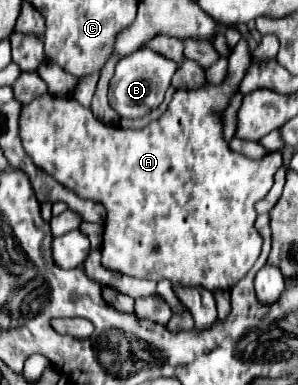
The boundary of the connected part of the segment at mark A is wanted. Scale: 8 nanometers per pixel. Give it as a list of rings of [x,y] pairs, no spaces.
[[[240,40],[236,44],[236,48],[232,50],[230,58],[228,58],[226,82],[222,82],[218,86],[206,84],[206,90],[176,90],[176,94],[172,96],[172,102],[168,104],[166,112],[156,122],[150,122],[148,126],[144,126],[140,130],[124,130],[120,126],[102,124],[100,120],[96,120],[92,116],[92,112],[88,108],[80,106],[74,98],[60,98],[60,96],[44,94],[44,96],[32,100],[30,104],[22,106],[18,132],[20,132],[22,148],[26,150],[26,154],[30,154],[32,162],[40,170],[46,170],[46,174],[50,174],[54,180],[62,182],[62,186],[66,186],[68,190],[74,190],[80,198],[88,198],[88,200],[98,202],[98,204],[102,204],[106,208],[104,240],[102,240],[102,248],[100,248],[100,252],[102,252],[102,266],[106,266],[108,270],[132,276],[132,278],[150,278],[154,282],[160,282],[162,278],[166,278],[166,280],[170,280],[172,286],[174,284],[190,286],[190,288],[202,286],[202,288],[206,288],[210,292],[214,292],[214,290],[230,290],[254,266],[254,262],[260,256],[260,248],[262,248],[262,236],[254,228],[254,222],[256,222],[256,216],[258,216],[256,210],[254,210],[254,204],[258,200],[262,200],[268,194],[268,190],[272,188],[272,178],[274,178],[274,172],[282,166],[282,156],[280,156],[280,152],[270,152],[268,156],[264,156],[260,160],[250,160],[250,158],[230,150],[228,142],[222,138],[222,122],[218,122],[218,110],[222,110],[222,106],[226,106],[226,102],[230,102],[230,94],[238,92],[238,86],[240,86],[242,78],[246,76],[248,66],[250,66],[248,44],[246,44],[246,40]]]

